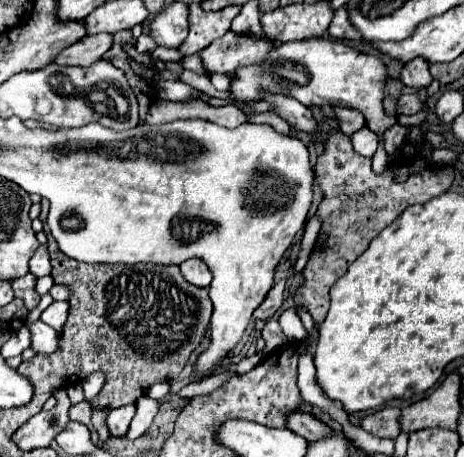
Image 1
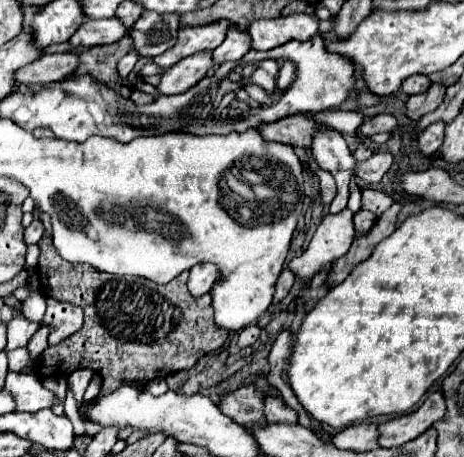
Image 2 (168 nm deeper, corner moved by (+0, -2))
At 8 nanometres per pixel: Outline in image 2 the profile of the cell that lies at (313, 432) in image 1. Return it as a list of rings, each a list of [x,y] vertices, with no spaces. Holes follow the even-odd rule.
[[[265,397],[263,413],[269,423],[297,423],[297,413],[287,407],[279,397]]]

